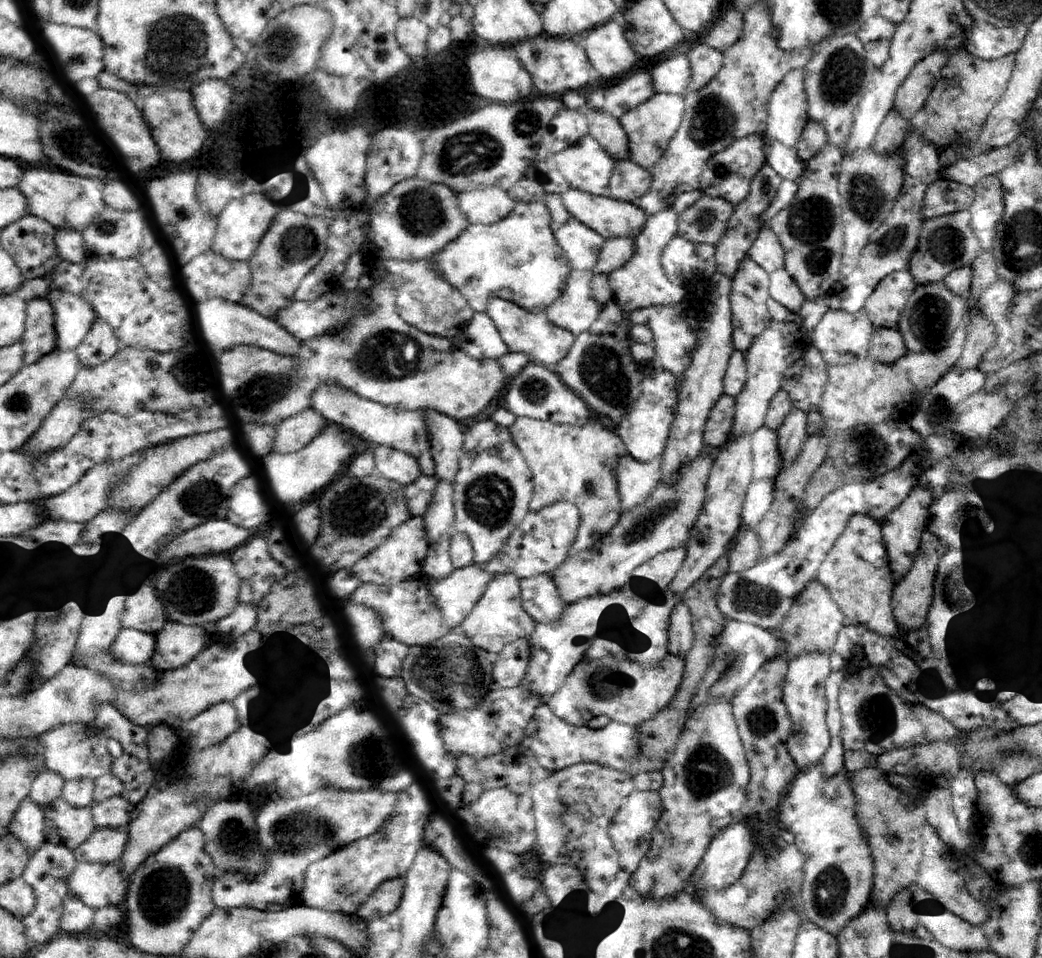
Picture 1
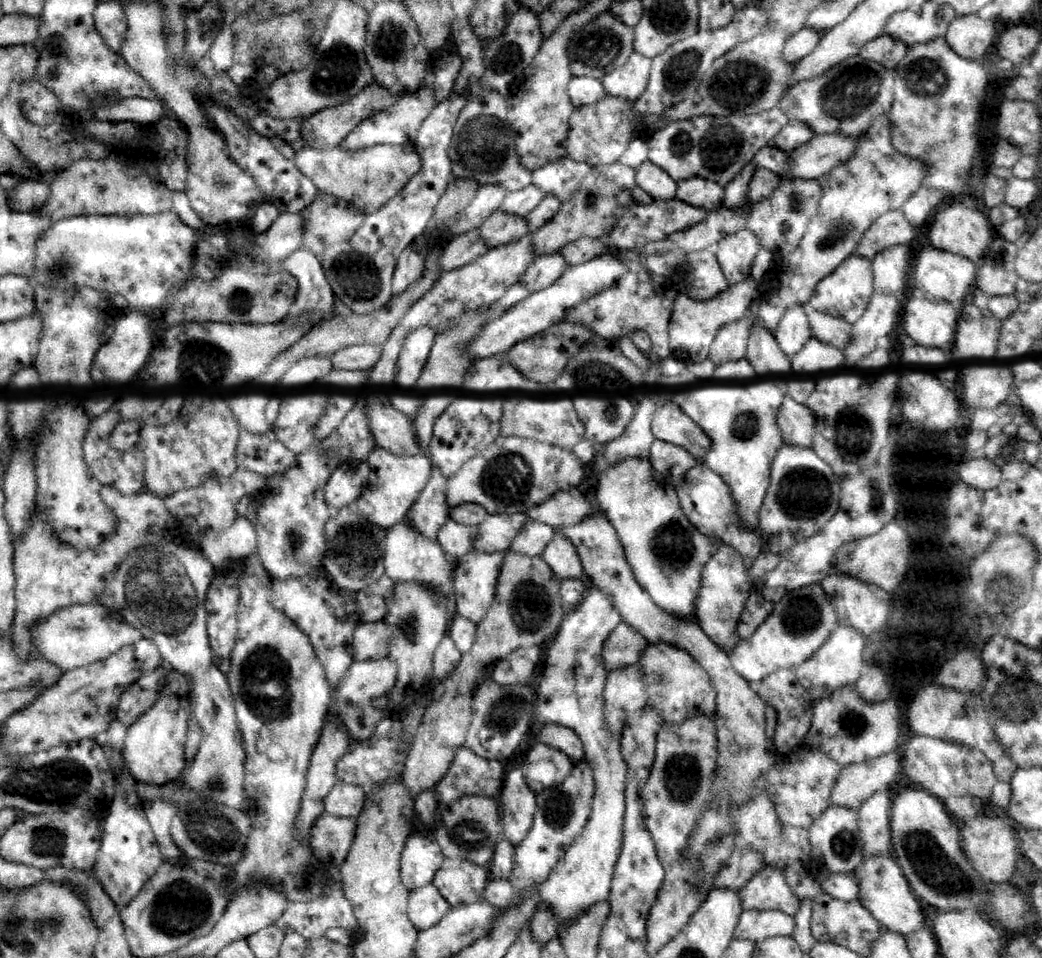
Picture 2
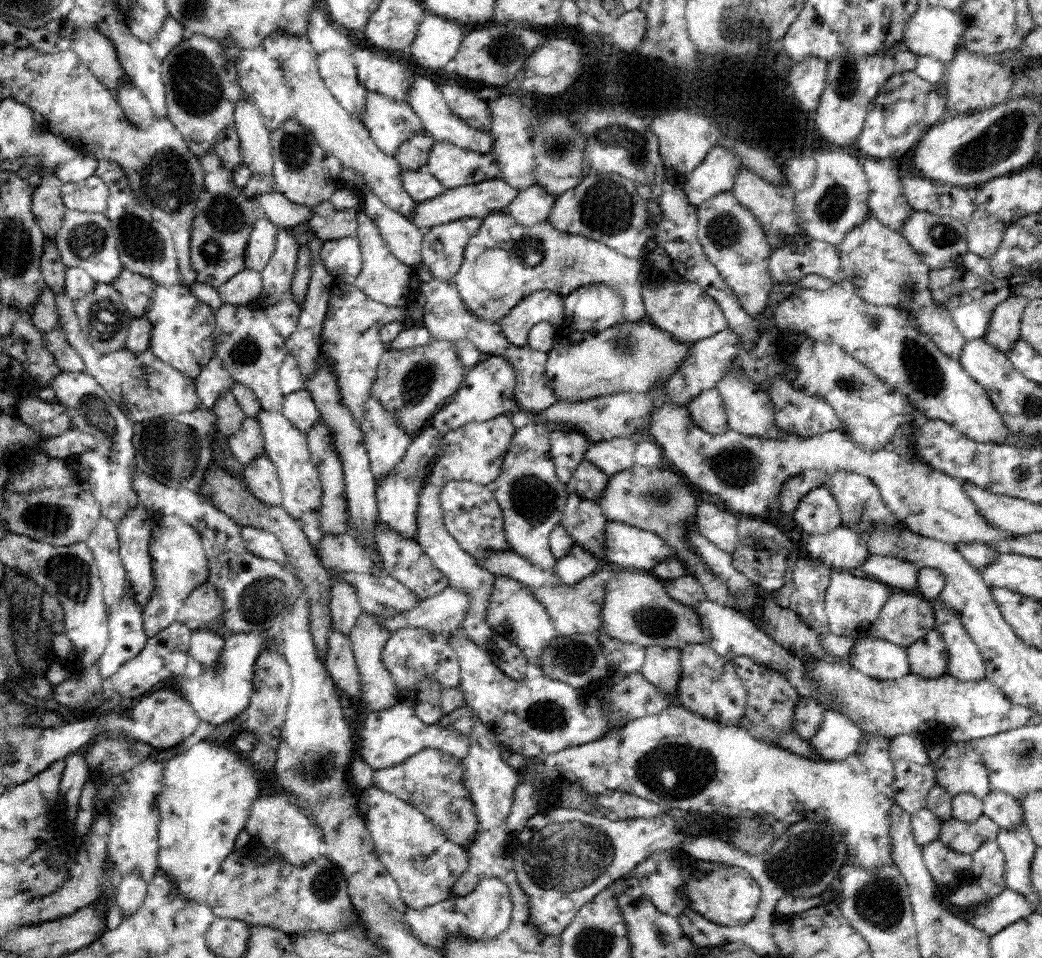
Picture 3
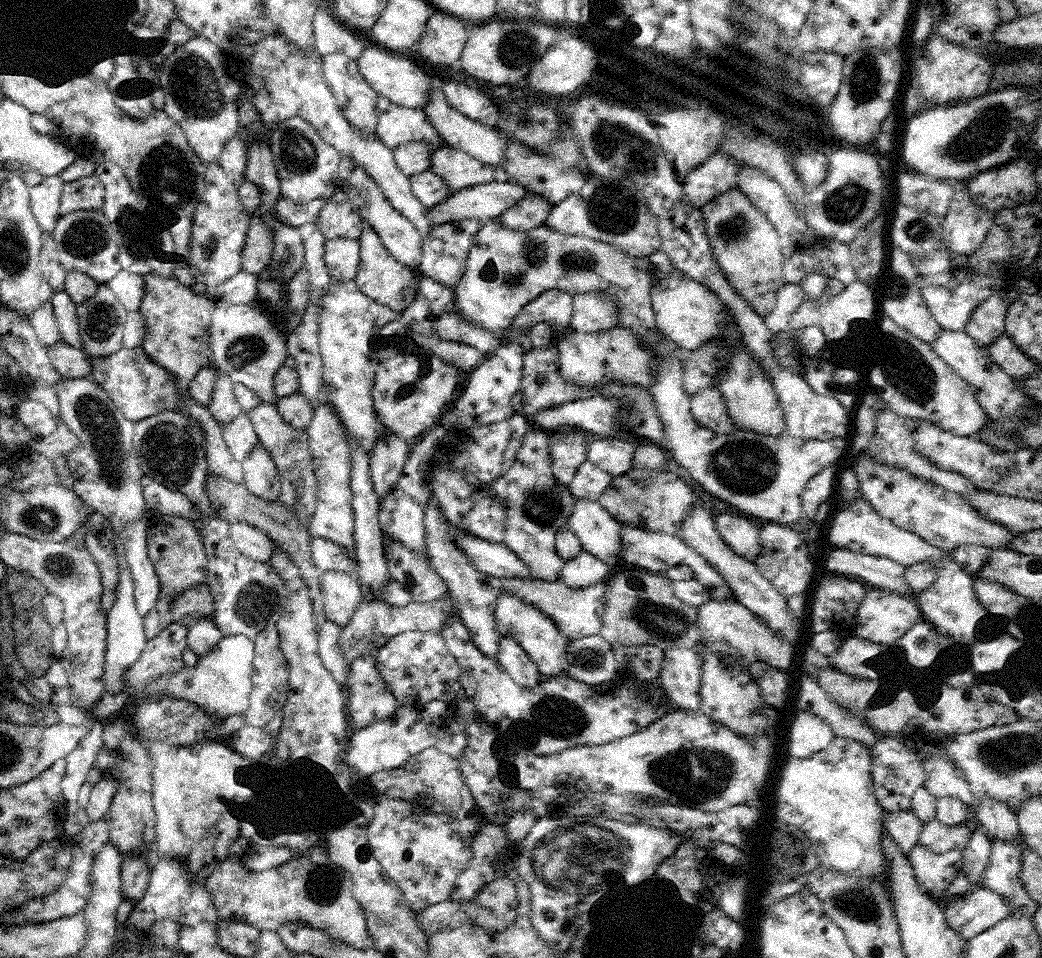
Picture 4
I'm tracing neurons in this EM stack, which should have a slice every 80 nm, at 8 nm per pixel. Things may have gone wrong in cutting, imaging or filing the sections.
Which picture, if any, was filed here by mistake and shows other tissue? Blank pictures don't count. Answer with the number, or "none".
none

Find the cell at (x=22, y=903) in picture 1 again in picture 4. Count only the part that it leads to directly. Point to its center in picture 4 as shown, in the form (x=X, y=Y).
(x=980, y=910)

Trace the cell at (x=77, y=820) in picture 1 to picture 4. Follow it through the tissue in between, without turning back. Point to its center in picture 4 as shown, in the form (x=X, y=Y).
(x=935, y=836)

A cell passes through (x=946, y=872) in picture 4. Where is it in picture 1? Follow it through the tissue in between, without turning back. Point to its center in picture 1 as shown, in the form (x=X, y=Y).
(x=105, y=846)

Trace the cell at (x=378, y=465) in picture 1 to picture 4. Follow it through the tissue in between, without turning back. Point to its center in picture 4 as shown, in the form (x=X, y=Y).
(x=615, y=455)

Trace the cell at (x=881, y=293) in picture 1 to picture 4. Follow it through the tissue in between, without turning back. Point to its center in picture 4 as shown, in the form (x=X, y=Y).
(x=129, y=288)

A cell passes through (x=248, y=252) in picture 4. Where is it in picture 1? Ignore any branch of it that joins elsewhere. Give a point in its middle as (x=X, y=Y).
(x=766, y=251)

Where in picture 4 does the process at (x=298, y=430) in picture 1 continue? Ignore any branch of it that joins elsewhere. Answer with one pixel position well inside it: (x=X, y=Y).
(x=709, y=408)

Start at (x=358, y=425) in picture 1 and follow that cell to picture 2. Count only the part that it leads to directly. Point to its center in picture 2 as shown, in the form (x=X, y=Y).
(x=744, y=755)

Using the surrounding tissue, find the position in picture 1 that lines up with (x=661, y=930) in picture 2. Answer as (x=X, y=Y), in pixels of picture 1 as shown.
(x=59, y=424)

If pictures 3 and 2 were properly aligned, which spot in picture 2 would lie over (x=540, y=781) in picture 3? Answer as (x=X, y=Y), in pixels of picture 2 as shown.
(x=228, y=544)

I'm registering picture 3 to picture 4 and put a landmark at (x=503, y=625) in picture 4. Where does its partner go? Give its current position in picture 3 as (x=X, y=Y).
(x=497, y=624)

